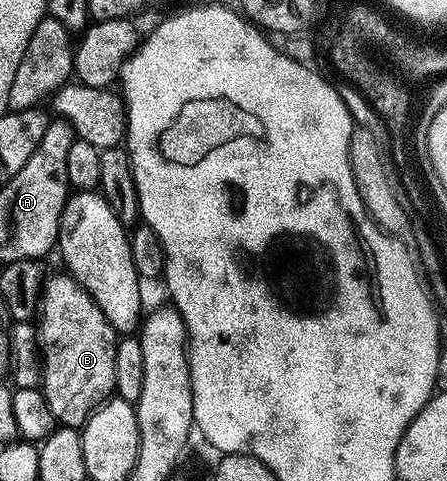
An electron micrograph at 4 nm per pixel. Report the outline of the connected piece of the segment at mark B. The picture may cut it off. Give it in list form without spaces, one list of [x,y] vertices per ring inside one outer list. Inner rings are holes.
[[[60,272],[56,278],[50,277],[42,289],[41,298],[43,298],[43,323],[37,326],[39,345],[41,347],[41,357],[43,359],[43,384],[42,391],[45,400],[48,402],[49,410],[55,417],[59,426],[70,426],[72,428],[82,428],[91,418],[94,410],[98,410],[108,398],[115,394],[115,377],[117,376],[117,335],[115,329],[105,320],[105,312],[91,298],[91,293],[86,290],[78,280],[72,278],[66,272]]]

